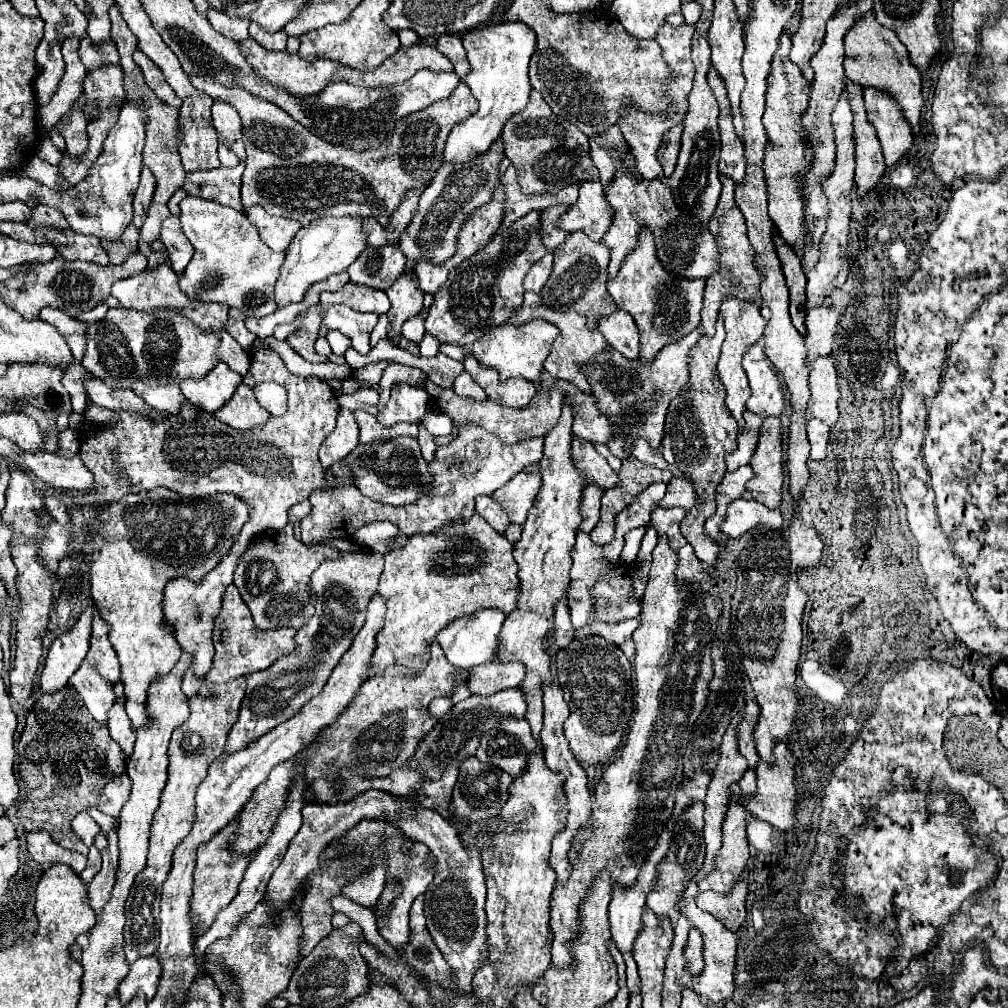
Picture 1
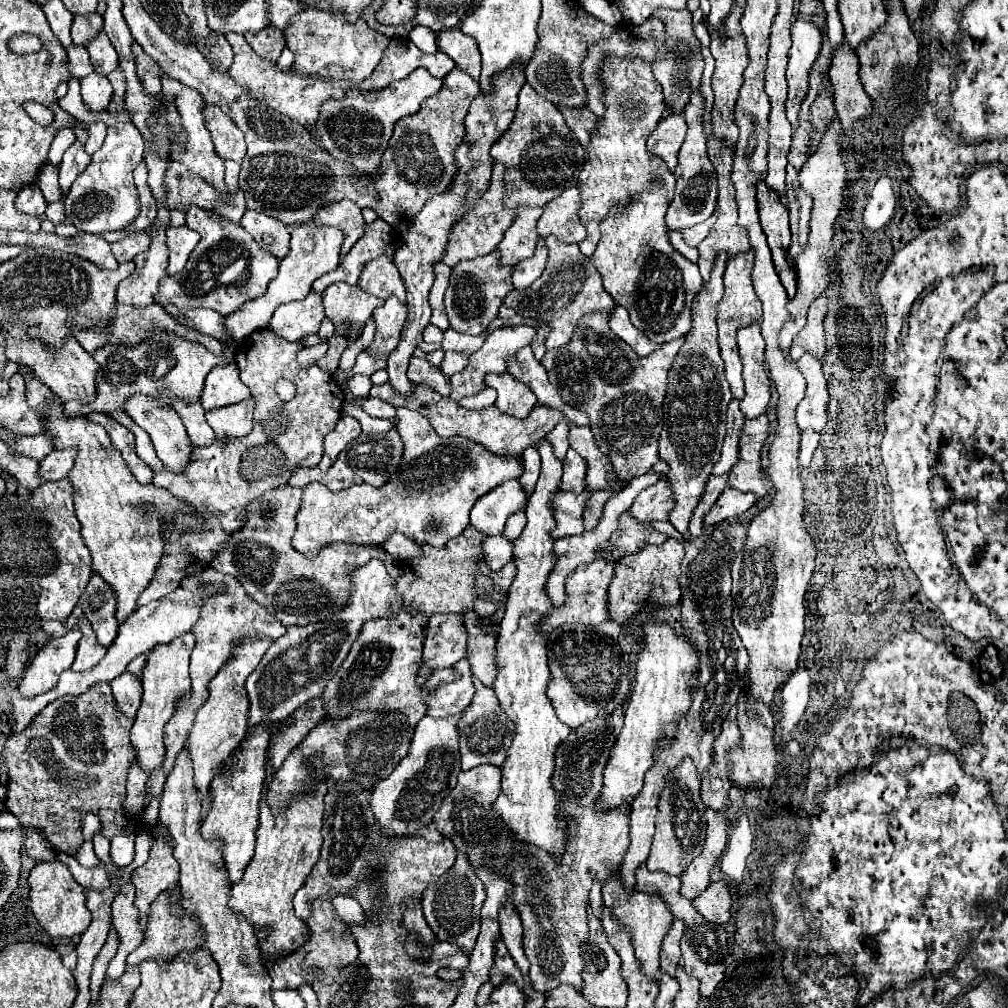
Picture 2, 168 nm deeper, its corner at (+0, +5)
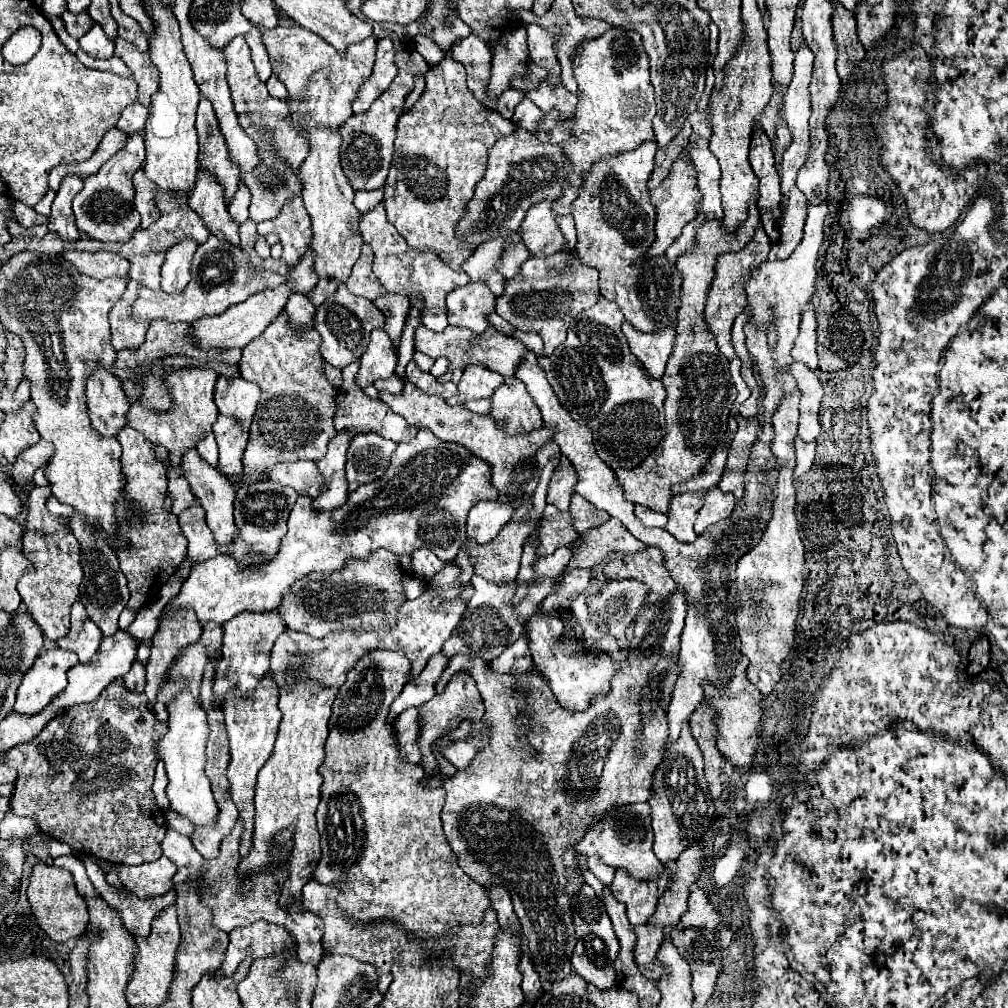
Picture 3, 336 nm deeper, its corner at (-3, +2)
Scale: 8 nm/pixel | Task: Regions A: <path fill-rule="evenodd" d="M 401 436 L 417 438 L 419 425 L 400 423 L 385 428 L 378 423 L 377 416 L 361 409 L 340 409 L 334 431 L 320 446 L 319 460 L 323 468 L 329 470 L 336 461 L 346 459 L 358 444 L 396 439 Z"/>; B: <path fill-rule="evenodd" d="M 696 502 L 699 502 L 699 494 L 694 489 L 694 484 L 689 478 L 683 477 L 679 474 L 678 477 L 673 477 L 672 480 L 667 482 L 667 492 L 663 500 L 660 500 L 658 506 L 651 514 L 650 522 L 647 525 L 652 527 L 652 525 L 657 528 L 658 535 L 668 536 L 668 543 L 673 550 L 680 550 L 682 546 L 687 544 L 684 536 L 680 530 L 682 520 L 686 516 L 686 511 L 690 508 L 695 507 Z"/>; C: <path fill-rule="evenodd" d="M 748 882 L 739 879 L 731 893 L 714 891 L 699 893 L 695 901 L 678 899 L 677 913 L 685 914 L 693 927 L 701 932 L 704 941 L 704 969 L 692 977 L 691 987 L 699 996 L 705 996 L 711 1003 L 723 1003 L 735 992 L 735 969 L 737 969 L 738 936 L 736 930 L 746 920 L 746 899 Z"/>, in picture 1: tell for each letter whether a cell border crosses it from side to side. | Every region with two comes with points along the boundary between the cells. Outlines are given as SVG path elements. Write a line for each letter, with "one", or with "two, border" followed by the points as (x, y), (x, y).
A: two, border (354, 411), (353, 415), (358, 425), (359, 443)
B: two, border (658, 506), (668, 508), (680, 506), (686, 510)
C: two, border (695, 900), (695, 903), (703, 911), (707, 911), (735, 933)

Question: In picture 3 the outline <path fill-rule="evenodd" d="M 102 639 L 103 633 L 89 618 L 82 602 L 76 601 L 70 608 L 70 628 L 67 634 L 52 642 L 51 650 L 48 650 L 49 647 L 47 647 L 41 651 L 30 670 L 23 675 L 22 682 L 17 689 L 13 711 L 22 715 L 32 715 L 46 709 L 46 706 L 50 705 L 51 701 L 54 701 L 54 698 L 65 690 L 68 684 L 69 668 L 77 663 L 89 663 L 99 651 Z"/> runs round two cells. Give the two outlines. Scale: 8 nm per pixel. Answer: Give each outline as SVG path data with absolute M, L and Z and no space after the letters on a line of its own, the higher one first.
M76 601L70 608L70 628L67 634L52 642L62 650L75 652L79 663L89 663L101 646L103 633L89 618L81 601Z
M51 645L38 654L30 670L23 675L16 693L13 711L22 715L38 714L65 690L69 668L79 663L75 652Z

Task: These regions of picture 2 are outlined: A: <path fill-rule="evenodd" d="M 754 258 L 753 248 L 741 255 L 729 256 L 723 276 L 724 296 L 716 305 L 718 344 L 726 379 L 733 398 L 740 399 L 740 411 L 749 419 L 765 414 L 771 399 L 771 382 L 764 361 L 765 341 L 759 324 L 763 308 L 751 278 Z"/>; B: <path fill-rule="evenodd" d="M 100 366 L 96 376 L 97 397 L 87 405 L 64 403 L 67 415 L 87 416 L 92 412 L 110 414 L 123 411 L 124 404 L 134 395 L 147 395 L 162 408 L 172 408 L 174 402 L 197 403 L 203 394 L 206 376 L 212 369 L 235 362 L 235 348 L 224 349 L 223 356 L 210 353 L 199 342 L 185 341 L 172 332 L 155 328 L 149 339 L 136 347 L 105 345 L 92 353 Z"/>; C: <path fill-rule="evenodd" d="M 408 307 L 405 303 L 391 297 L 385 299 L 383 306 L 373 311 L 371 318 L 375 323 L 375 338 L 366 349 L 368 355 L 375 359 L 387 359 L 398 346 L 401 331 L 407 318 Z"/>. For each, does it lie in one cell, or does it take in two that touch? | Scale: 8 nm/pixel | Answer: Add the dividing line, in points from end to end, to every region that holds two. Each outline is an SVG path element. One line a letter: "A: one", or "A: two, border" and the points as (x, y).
A: two, border (758, 322), (749, 322), (735, 333), (744, 386), (744, 396), (741, 400)
B: one
C: one

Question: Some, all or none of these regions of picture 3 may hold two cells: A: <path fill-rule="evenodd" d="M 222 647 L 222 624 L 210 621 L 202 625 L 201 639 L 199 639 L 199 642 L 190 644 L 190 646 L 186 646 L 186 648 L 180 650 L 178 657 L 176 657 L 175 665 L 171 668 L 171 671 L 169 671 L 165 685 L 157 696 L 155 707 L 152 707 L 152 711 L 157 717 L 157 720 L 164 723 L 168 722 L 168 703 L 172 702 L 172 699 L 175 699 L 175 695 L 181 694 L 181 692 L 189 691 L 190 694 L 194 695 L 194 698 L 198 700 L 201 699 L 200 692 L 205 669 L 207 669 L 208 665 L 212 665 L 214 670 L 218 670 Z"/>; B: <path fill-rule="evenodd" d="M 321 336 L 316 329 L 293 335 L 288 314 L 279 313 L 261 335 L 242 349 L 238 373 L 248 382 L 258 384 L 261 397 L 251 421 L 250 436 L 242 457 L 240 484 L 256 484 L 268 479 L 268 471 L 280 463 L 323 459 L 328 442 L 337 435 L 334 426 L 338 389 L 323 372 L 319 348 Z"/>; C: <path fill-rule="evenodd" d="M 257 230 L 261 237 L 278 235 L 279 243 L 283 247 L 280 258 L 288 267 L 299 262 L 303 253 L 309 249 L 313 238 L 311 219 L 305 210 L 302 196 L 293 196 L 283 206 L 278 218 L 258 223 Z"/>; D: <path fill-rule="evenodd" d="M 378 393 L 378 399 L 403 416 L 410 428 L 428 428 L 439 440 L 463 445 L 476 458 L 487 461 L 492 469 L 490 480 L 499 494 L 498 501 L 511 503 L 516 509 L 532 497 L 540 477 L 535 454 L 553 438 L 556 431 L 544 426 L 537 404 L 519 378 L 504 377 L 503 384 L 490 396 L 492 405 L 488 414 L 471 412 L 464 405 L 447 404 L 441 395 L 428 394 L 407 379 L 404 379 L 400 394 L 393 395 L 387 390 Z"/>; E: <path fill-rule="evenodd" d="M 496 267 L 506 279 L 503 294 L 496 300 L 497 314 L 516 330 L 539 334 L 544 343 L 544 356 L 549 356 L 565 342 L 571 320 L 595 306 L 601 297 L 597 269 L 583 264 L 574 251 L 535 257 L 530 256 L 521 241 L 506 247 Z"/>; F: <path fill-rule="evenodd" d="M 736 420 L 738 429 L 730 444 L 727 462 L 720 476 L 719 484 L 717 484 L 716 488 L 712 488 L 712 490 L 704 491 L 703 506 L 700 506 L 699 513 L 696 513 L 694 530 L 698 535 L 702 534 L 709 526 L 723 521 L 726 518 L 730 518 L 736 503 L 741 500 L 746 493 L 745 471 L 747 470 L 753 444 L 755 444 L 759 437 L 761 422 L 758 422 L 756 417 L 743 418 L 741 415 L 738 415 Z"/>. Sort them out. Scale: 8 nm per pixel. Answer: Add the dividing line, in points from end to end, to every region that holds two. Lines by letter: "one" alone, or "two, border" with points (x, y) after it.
A: one
B: one
C: one
D: two, border (490, 413), (511, 434), (525, 433), (540, 425), (543, 426)
E: two, border (530, 256), (519, 267), (519, 272), (506, 280)
F: two, border (716, 488), (718, 487), (724, 492), (731, 492), (737, 501)

